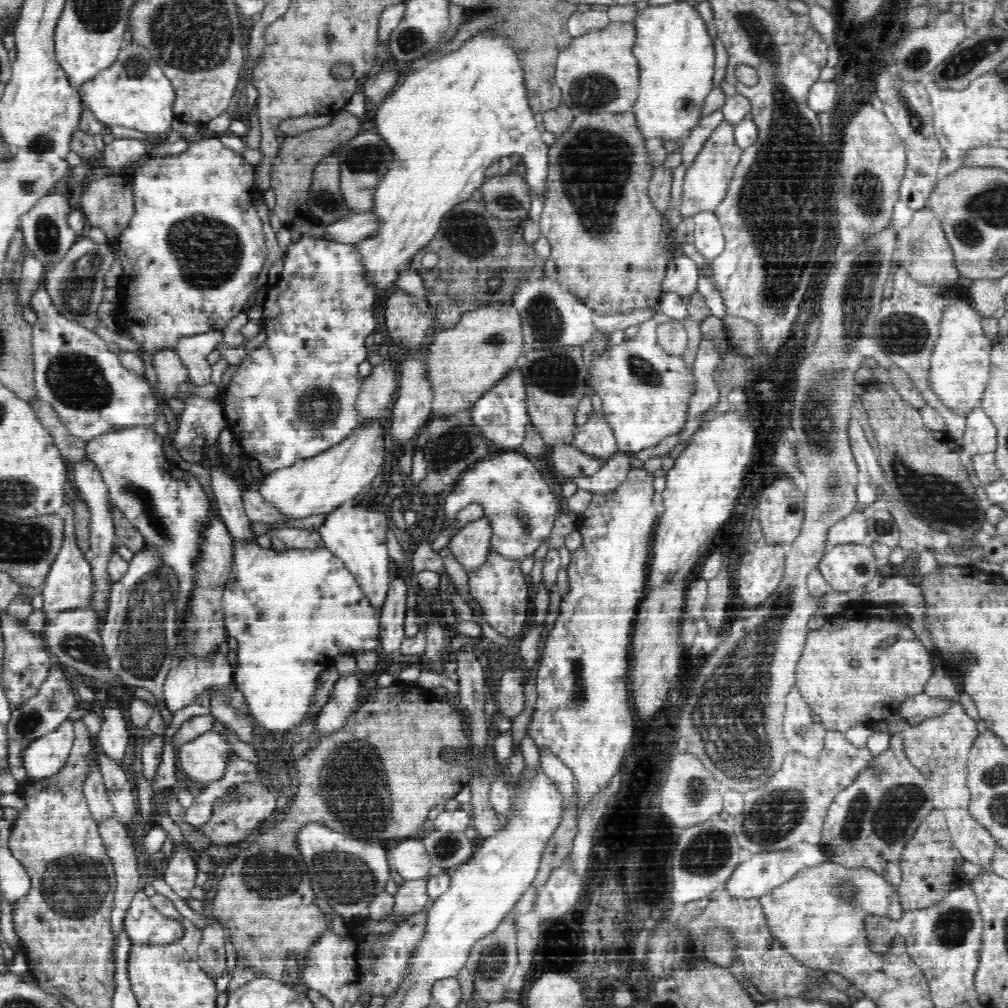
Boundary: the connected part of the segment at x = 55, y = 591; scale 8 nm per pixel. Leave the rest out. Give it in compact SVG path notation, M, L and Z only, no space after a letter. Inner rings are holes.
M67 498L65 504L63 511L65 517L63 546L45 578L45 587L42 593L44 600L42 609L45 611L48 623L54 622L61 612L92 606L95 599L96 581L93 577L90 557L89 554L84 554L82 549L78 547L72 508L70 508L70 501Z

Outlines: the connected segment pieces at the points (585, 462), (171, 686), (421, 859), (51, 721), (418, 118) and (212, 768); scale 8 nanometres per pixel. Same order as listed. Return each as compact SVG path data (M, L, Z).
M557 444L551 461L564 478L574 482L577 478L594 474L603 465L602 461L584 455L571 444Z
M221 653L211 663L204 663L202 661L198 663L198 661L194 661L194 659L188 659L187 661L181 662L175 667L173 666L166 677L163 686L165 706L170 710L170 714L176 714L176 712L180 712L182 708L186 708L186 706L190 706L191 703L194 703L198 694L215 686L216 689L212 693L216 691L231 692L231 696L233 696L233 705L239 706L239 708L246 708L245 698L242 697L243 694L241 691L233 691L233 689L228 686L233 675L234 672L230 668L226 656L223 656Z
M404 838L388 853L389 863L408 881L421 882L430 876L433 867L422 839Z
M54 659L38 692L28 698L28 700L13 706L13 710L10 712L10 720L6 724L7 768L17 784L24 784L29 778L28 770L24 767L24 752L26 752L26 748L37 738L54 732L64 720L68 720L68 716L74 710L79 708L78 704L80 704L80 697L77 695L76 690L72 688L70 680L68 680L66 666Z
M490 27L480 30L466 38L465 42L460 42L458 50L428 62L416 72L410 72L402 85L379 103L375 126L395 152L395 161L379 184L375 206L326 227L328 240L359 246L366 269L380 289L387 289L396 283L399 267L406 260L412 260L418 248L426 246L434 238L434 232L446 212L482 186L486 179L485 170L500 157L522 157L526 183L533 195L542 200L546 198L549 146L542 141L541 132L536 127L521 50L511 33L493 32Z
M222 727L204 732L177 749L177 763L194 781L202 784L224 780L228 762L236 756L234 748L220 733Z

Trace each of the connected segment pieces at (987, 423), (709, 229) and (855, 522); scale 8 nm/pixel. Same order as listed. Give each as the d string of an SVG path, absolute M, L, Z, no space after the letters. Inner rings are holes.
M977 406L967 415L965 433L958 440L961 451L968 452L970 456L992 452L998 446L997 428L986 412Z
M700 210L691 215L695 224L694 245L706 259L716 258L724 250L725 240L722 225L714 210Z
M856 509L835 524L828 535L827 549L837 544L863 543L869 533L867 516L868 512L865 510Z

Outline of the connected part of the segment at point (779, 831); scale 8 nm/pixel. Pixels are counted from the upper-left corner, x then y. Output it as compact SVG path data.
M827 731L823 748L816 757L789 750L780 770L759 788L742 794L743 812L731 819L733 830L741 848L756 854L766 851L783 851L793 843L810 843L821 846L823 826L829 806L842 789L846 789L871 760L866 747L854 747L845 733Z

